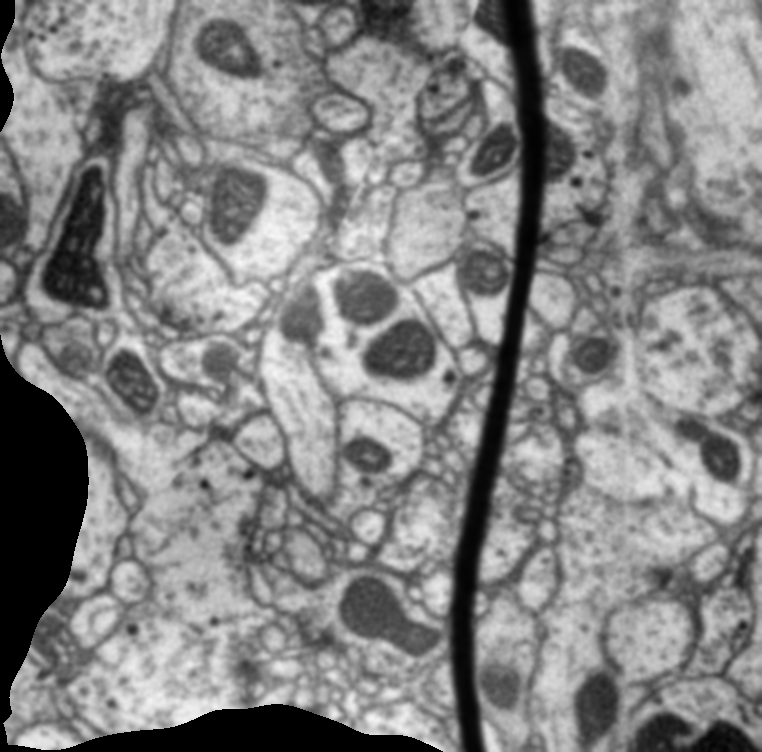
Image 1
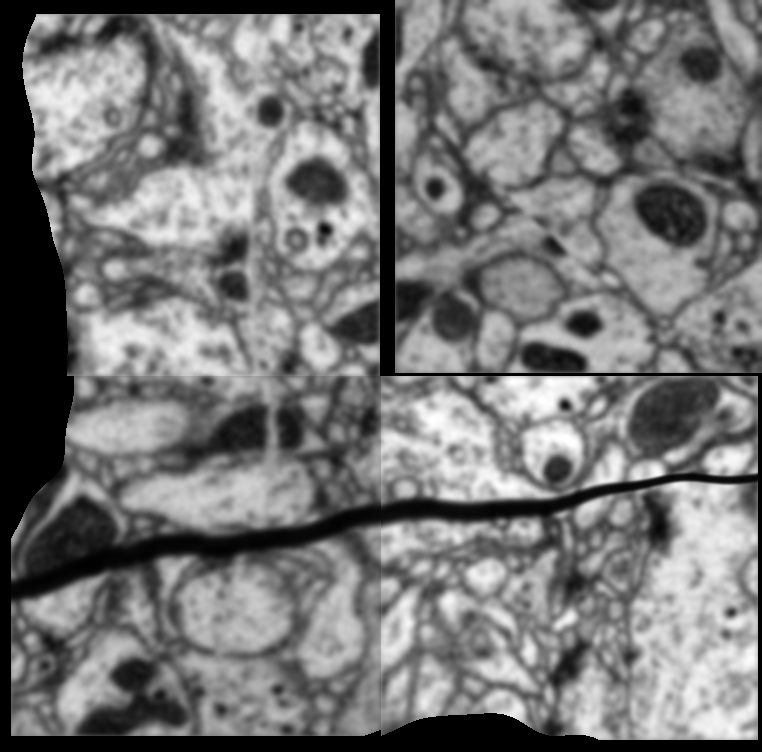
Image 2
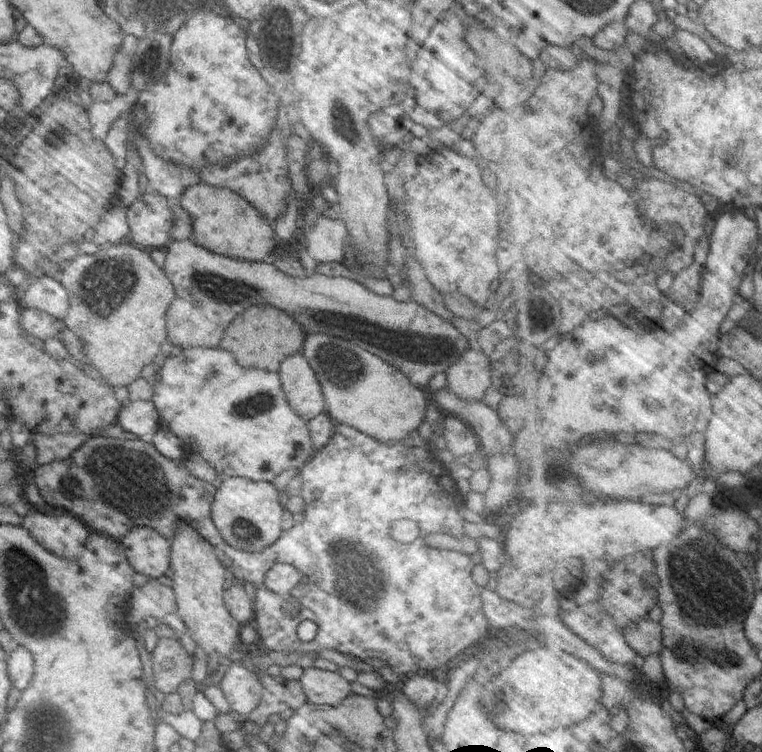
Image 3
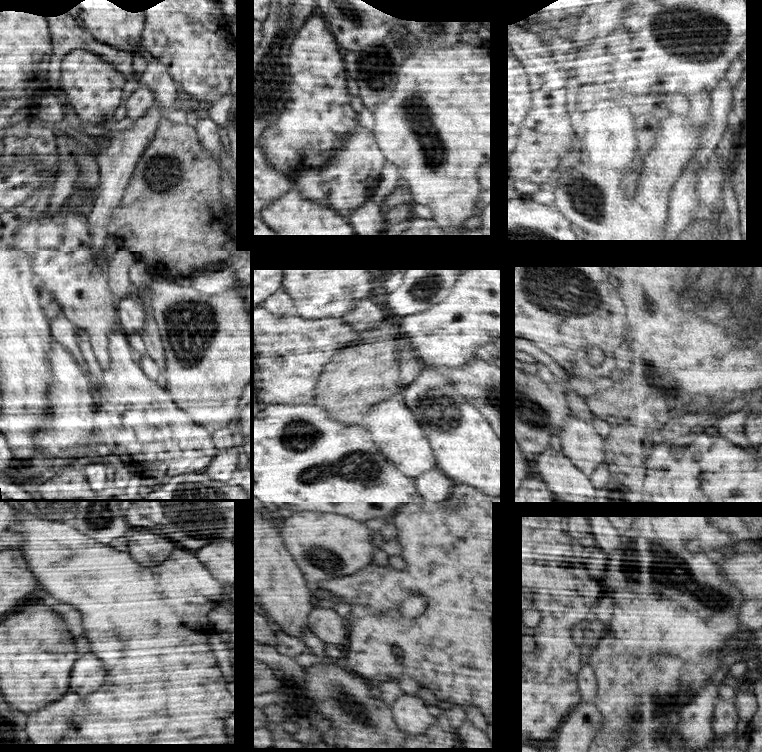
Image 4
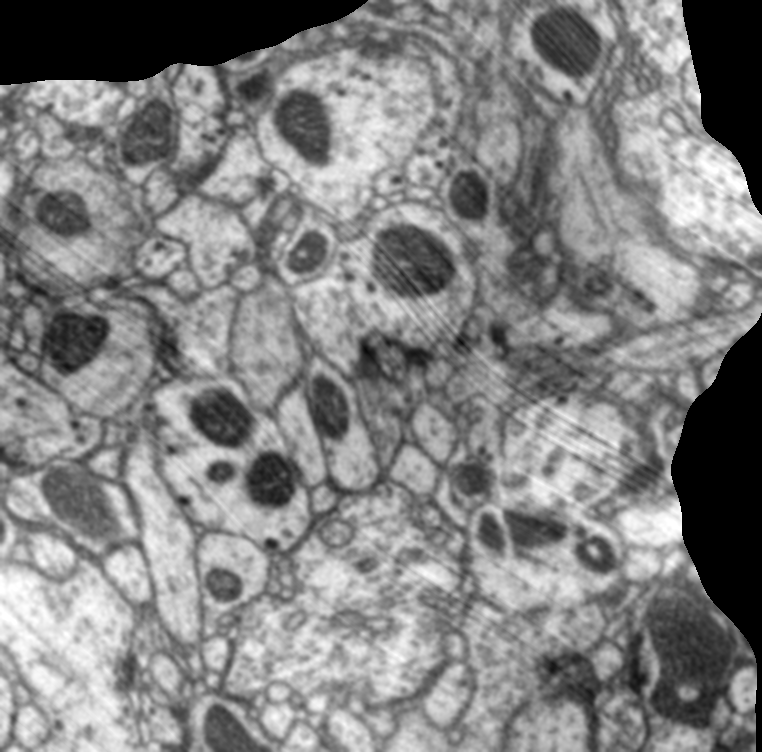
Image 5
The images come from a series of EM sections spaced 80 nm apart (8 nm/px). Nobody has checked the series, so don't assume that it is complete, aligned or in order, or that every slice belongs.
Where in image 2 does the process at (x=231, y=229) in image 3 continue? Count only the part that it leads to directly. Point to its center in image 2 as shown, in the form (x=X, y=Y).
(x=511, y=150)

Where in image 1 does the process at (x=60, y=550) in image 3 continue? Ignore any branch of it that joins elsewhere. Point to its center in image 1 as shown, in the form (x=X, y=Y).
(x=195, y=411)

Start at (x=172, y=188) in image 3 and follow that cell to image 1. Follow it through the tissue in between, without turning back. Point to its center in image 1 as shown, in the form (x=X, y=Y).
(x=339, y=23)

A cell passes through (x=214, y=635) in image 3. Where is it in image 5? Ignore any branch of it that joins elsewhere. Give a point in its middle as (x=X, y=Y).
(x=167, y=538)

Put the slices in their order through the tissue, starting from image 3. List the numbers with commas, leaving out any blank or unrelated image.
3, 2, 4, 5, 1

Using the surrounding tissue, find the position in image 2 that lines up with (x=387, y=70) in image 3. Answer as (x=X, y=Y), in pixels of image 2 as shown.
(x=333, y=19)

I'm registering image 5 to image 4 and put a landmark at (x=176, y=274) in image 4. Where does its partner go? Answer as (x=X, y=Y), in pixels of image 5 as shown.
(x=66, y=293)

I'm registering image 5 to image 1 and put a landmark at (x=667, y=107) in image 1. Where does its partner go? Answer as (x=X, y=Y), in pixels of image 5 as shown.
(x=535, y=222)

